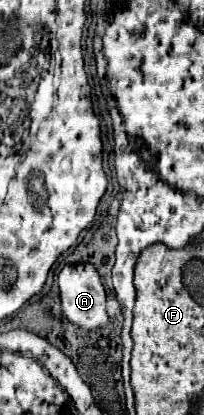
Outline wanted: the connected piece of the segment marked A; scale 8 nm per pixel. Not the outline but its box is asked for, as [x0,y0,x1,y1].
[58,263,108,331]

